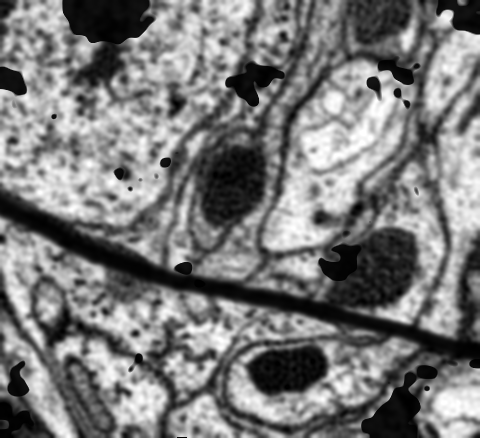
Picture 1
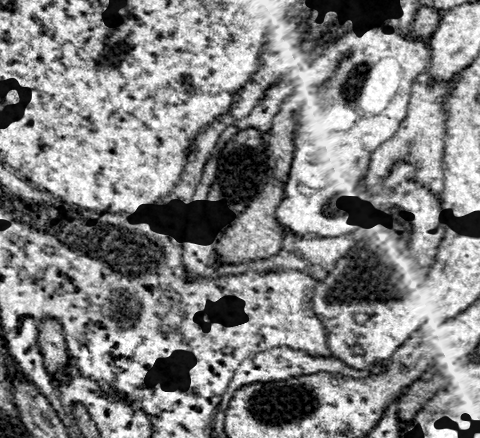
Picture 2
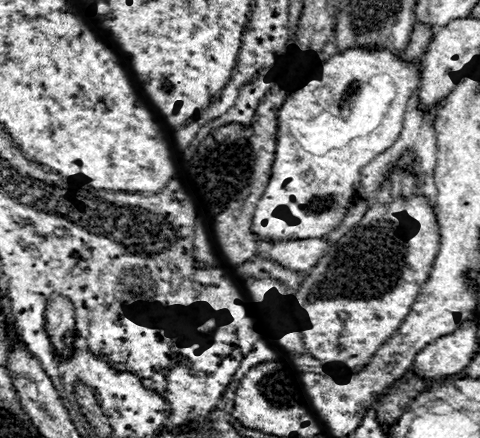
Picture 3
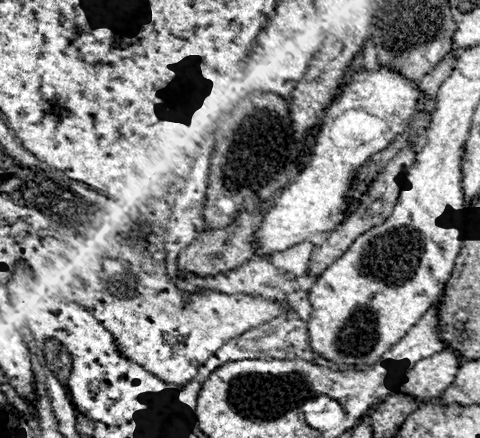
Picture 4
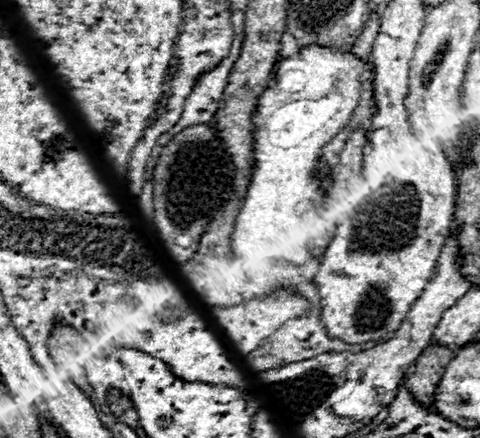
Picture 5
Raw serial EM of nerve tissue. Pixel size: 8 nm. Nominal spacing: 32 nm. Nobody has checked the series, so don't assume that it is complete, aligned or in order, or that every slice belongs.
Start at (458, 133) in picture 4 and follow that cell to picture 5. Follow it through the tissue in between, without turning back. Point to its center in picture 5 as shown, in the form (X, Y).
(375, 270)

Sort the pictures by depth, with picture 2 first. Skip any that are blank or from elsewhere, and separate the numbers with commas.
2, 3, 1, 5, 4

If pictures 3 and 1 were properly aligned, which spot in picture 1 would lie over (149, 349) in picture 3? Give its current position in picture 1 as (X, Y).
(143, 335)

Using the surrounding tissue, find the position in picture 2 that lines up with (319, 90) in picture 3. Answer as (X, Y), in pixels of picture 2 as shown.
(326, 73)

